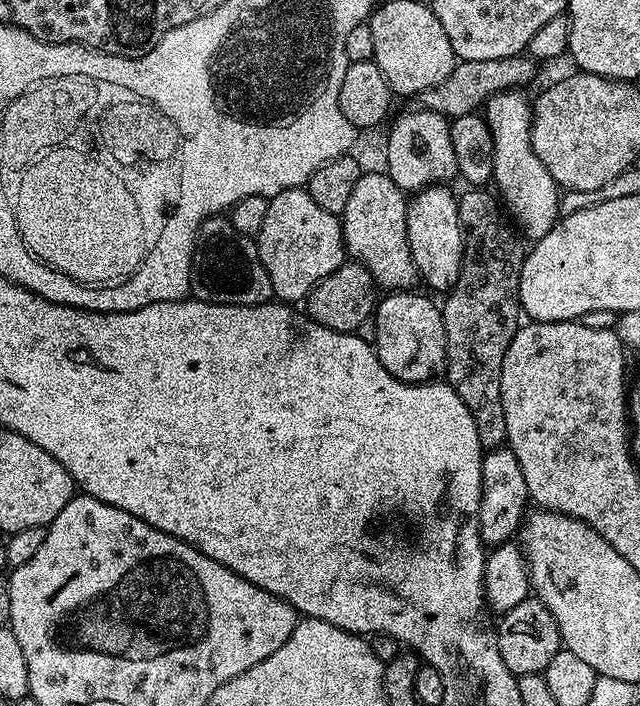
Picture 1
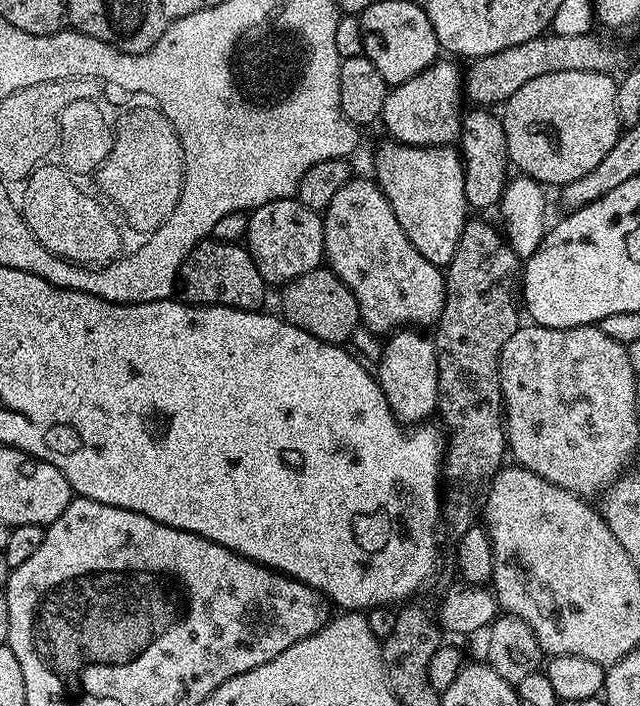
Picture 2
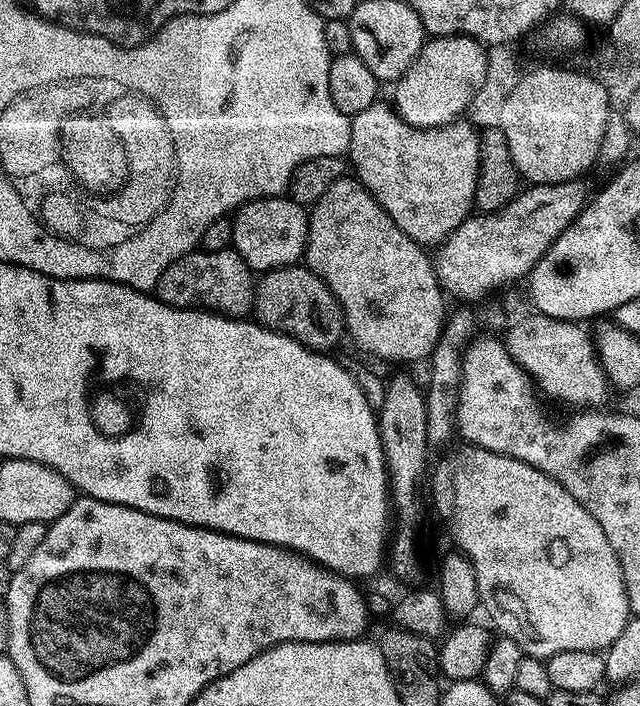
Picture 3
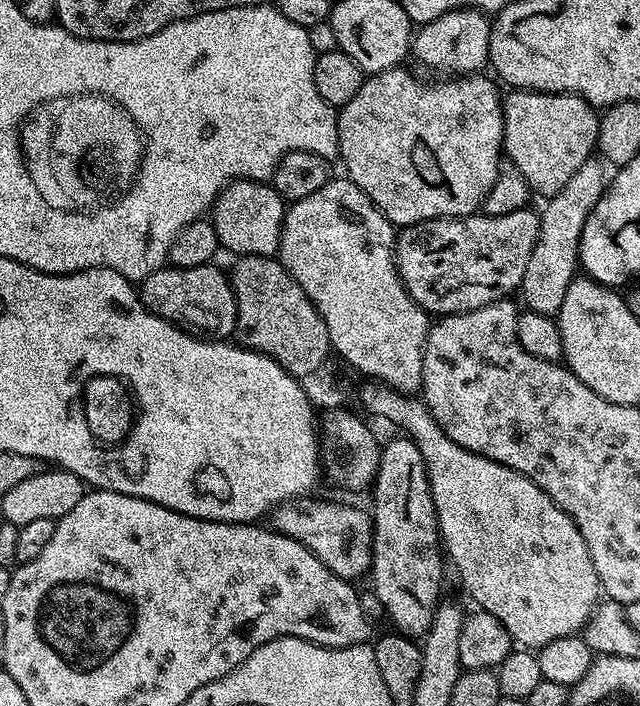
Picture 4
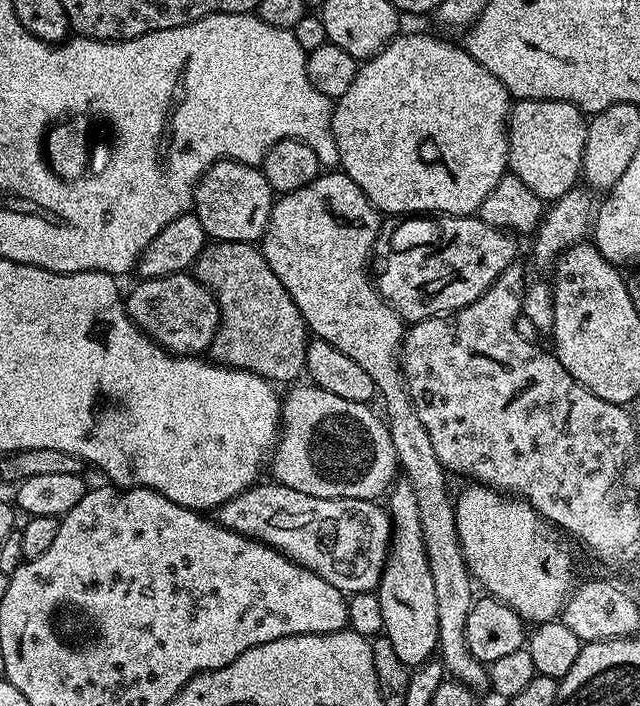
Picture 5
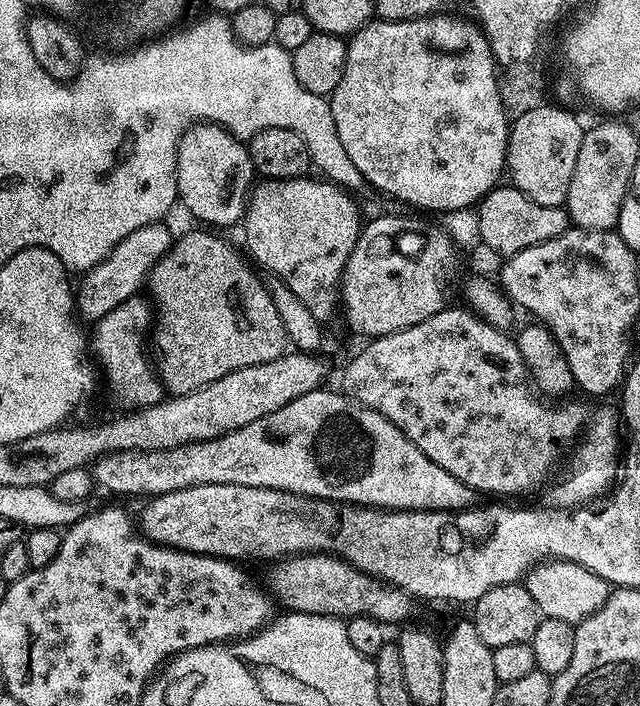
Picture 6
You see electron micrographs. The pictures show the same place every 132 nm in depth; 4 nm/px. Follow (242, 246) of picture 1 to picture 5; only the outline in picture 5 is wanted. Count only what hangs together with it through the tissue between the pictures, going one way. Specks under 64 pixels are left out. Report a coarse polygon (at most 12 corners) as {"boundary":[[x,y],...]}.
{"boundary":[[188,272],[141,279],[129,318],[174,356],[220,329],[211,289]]}

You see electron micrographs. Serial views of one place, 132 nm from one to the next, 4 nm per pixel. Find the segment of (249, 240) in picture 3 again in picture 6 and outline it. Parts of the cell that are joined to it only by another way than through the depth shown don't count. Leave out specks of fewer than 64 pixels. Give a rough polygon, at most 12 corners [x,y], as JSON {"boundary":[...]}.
{"boundary":[[193,123],[176,195],[194,220],[239,225],[253,187],[245,141]]}

